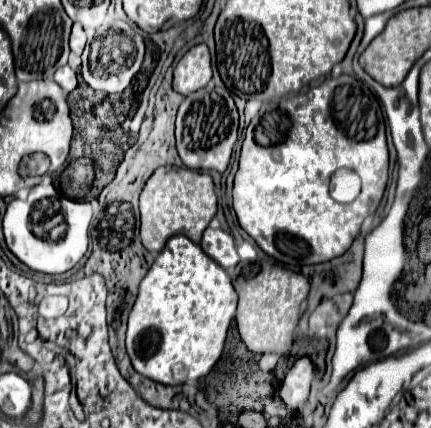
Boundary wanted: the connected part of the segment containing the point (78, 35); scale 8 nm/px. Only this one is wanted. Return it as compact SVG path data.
M73 24L73 32L71 32L71 52L77 54L77 56L81 56L81 52L83 52L85 46L87 46L87 36L85 36L81 24Z

